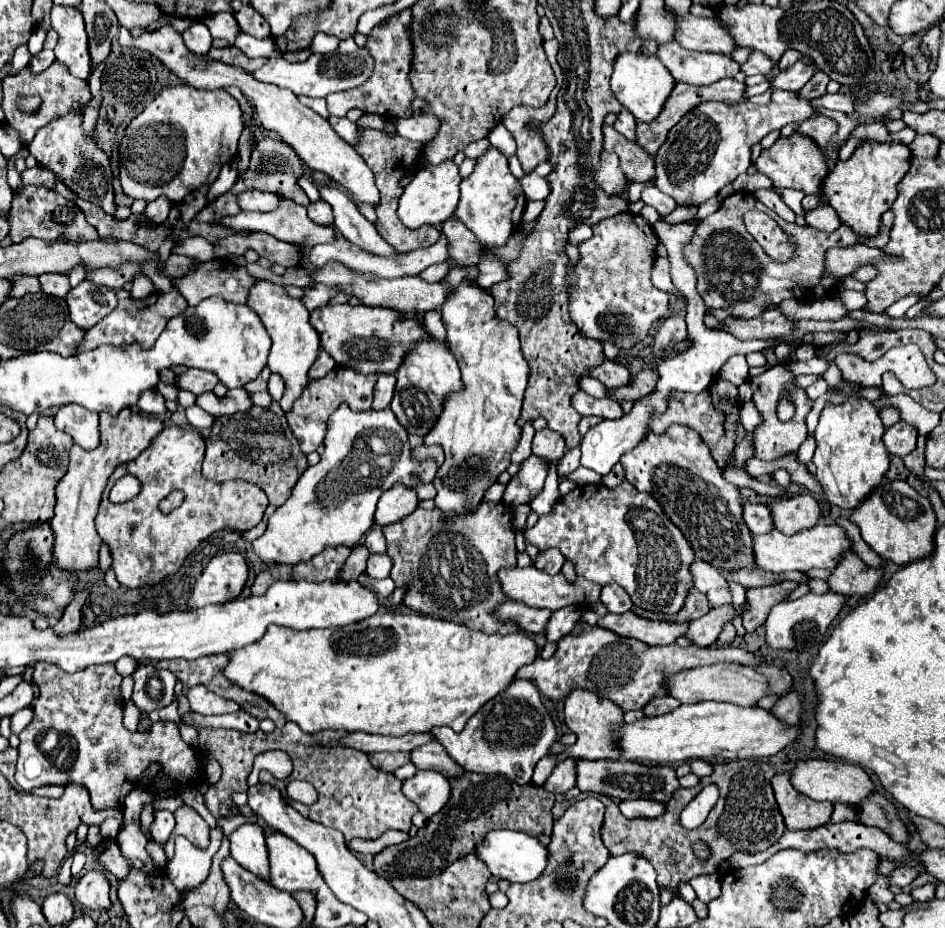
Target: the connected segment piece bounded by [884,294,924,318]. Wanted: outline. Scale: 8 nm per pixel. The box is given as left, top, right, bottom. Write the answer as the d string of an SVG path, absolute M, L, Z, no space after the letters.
M908 295L888 307L884 313L892 318L903 318L906 310L920 301L923 297L924 295Z

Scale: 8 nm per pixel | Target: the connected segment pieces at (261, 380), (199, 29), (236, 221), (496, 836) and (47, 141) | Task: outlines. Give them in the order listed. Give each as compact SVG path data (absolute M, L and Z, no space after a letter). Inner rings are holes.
M264 368L264 370L262 370L262 374L260 374L256 380L248 382L244 388L246 388L248 392L262 392L262 390L266 390L266 384L268 384L268 376L270 376L270 368Z
M194 22L184 34L182 34L182 40L186 42L186 48L198 56L204 56L210 46L212 46L212 36L210 36L210 30L202 24L202 22Z
M282 196L282 202L278 204L278 210L272 210L272 212L238 212L236 216L226 216L222 220L216 220L214 224L226 226L228 230L234 230L234 232L264 232L264 234L270 234L270 236L284 240L284 242L310 242L314 246L324 244L324 242L334 242L334 238L336 238L334 226L318 226L318 224L310 222L310 218L306 216L306 208L298 206L294 200L284 198L284 196Z
M492 830L482 844L476 846L476 852L486 862L488 870L496 878L504 878L508 882L532 882L536 880L548 862L548 848L538 842L538 838L528 836L524 832L512 830Z
M74 106L70 114L64 114L62 118L48 122L44 128L38 130L34 140L28 144L28 150L36 158L38 166L52 170L54 176L62 180L82 200L94 202L106 214L114 214L116 204L114 204L114 192L112 192L110 160L96 146L94 138L86 136L86 132L82 130L82 112L84 112L84 106Z

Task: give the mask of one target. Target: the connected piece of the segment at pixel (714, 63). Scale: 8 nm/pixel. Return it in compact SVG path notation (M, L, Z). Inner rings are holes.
M666 42L666 46L658 46L656 56L670 70L676 82L688 82L696 86L712 84L722 78L734 78L734 74L740 72L740 64L736 64L730 56L684 50L678 42Z

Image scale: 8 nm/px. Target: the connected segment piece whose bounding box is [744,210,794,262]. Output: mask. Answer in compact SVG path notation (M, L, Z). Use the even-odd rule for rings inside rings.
M750 210L744 214L746 230L754 236L754 240L764 248L764 252L776 260L786 262L794 254L794 244L790 244L788 236L780 230L776 220L772 220L768 214Z

